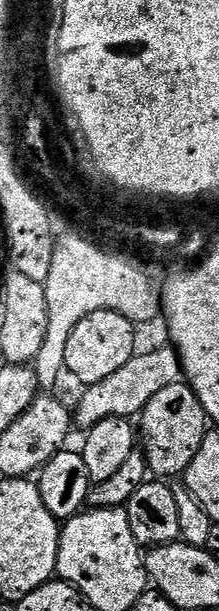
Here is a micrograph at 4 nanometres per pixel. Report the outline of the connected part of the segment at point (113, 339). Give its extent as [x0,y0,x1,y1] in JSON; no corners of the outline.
[64,309,138,386]

